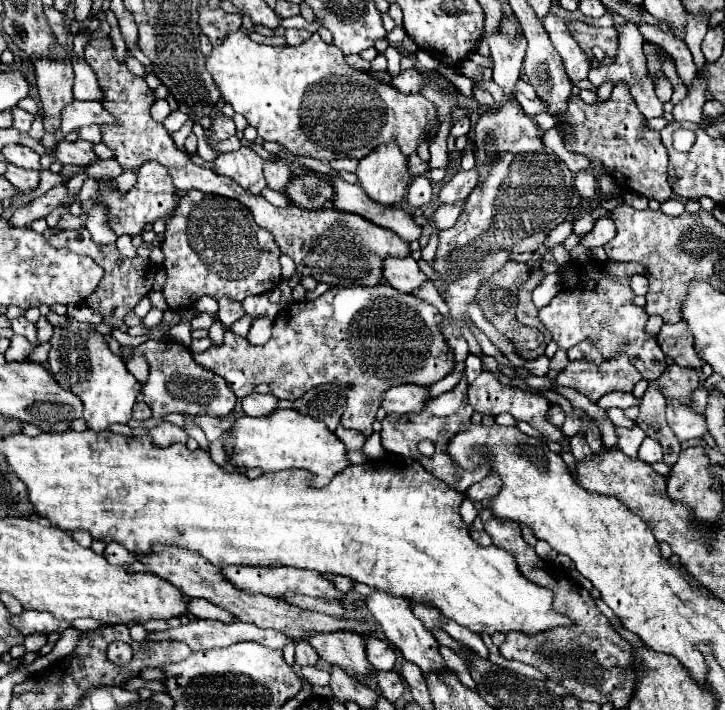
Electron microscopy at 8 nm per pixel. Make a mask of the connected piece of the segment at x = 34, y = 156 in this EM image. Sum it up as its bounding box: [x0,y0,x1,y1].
[1,144,39,170]

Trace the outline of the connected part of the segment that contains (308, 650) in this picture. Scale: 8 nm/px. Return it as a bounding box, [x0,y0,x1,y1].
[295,640,317,668]

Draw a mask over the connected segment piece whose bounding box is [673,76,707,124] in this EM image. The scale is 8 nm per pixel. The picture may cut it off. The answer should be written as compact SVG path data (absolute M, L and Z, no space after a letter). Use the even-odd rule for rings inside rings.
M697 76L695 82L693 82L693 86L689 88L687 98L673 108L673 118L675 118L677 122L687 120L687 122L701 124L701 122L705 120L705 118L703 118L703 104L707 102L705 90L707 90L707 88L705 88L705 80L701 80L701 76Z

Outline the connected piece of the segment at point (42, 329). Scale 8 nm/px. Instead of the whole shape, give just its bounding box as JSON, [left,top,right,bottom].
[35,316,53,344]

